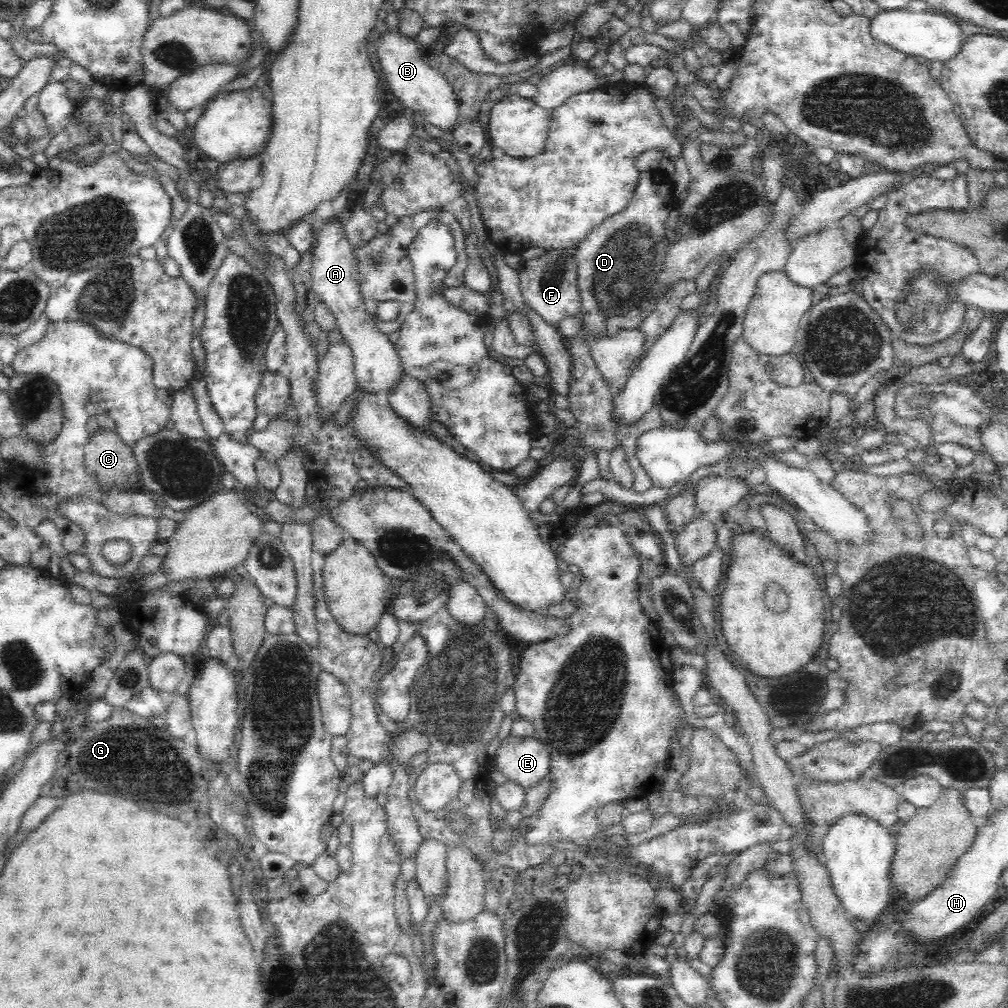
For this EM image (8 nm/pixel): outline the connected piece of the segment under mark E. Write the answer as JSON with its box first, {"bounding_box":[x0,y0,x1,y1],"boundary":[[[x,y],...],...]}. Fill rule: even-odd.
{"bounding_box":[493,716,551,788],"boundary":[[[518,716],[513,720],[511,735],[501,742],[493,761],[498,771],[508,781],[523,788],[532,788],[550,775],[551,755],[542,742],[535,738],[535,727],[528,720]]]}

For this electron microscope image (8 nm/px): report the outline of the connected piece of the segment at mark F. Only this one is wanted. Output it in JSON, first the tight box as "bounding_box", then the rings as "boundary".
{"bounding_box":[517,250,581,327],"boundary":[[[562,250],[546,251],[539,258],[523,261],[517,270],[519,288],[526,305],[537,312],[549,325],[556,327],[561,320],[576,314],[581,308],[578,267],[574,263],[574,256],[562,256],[562,254]]]}

